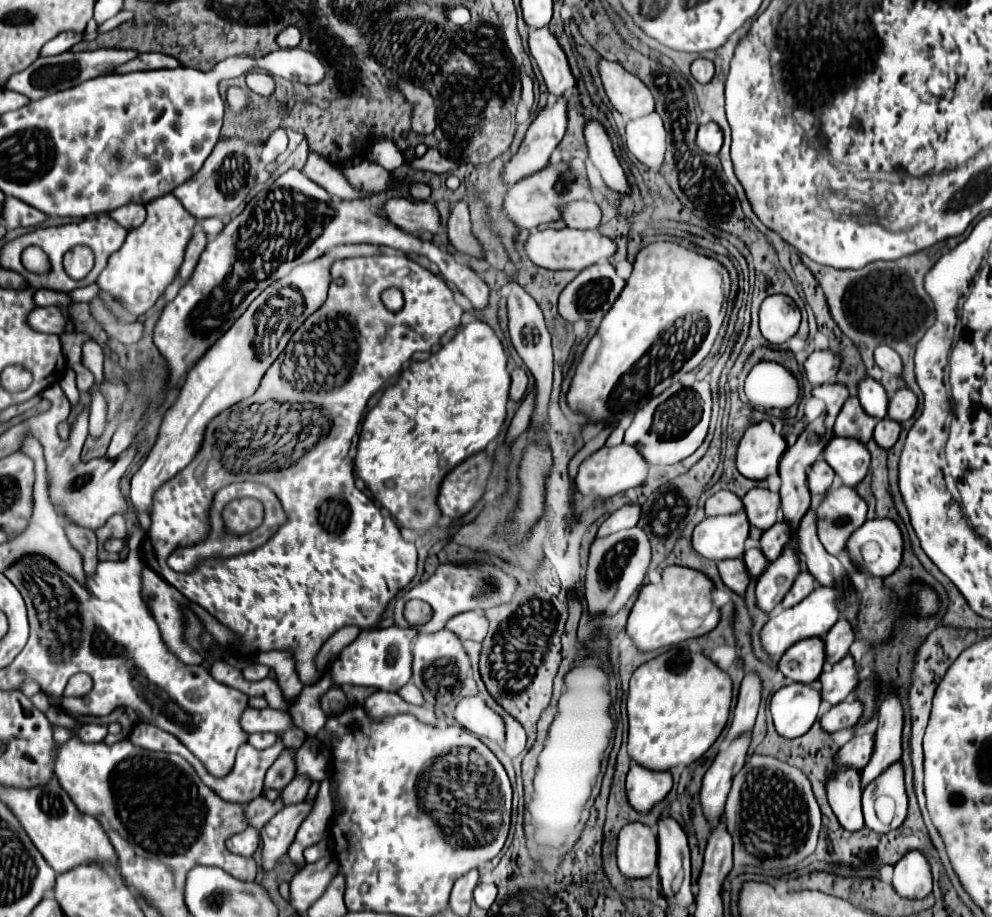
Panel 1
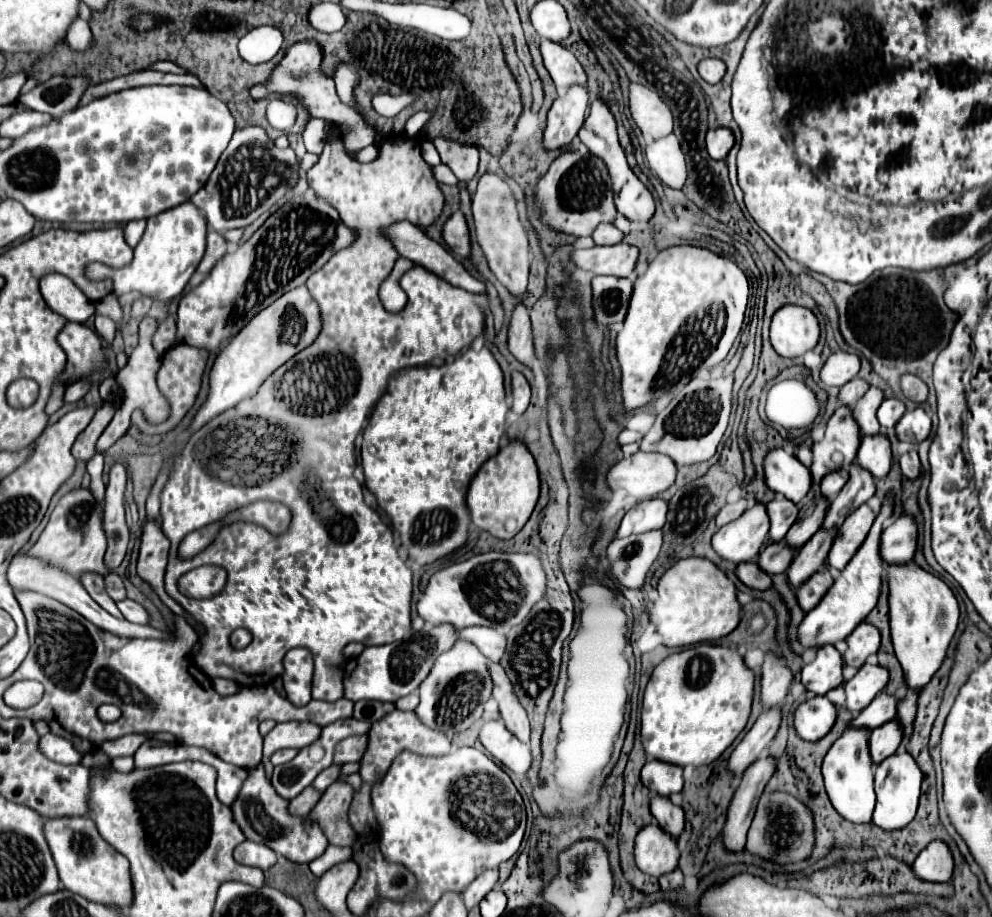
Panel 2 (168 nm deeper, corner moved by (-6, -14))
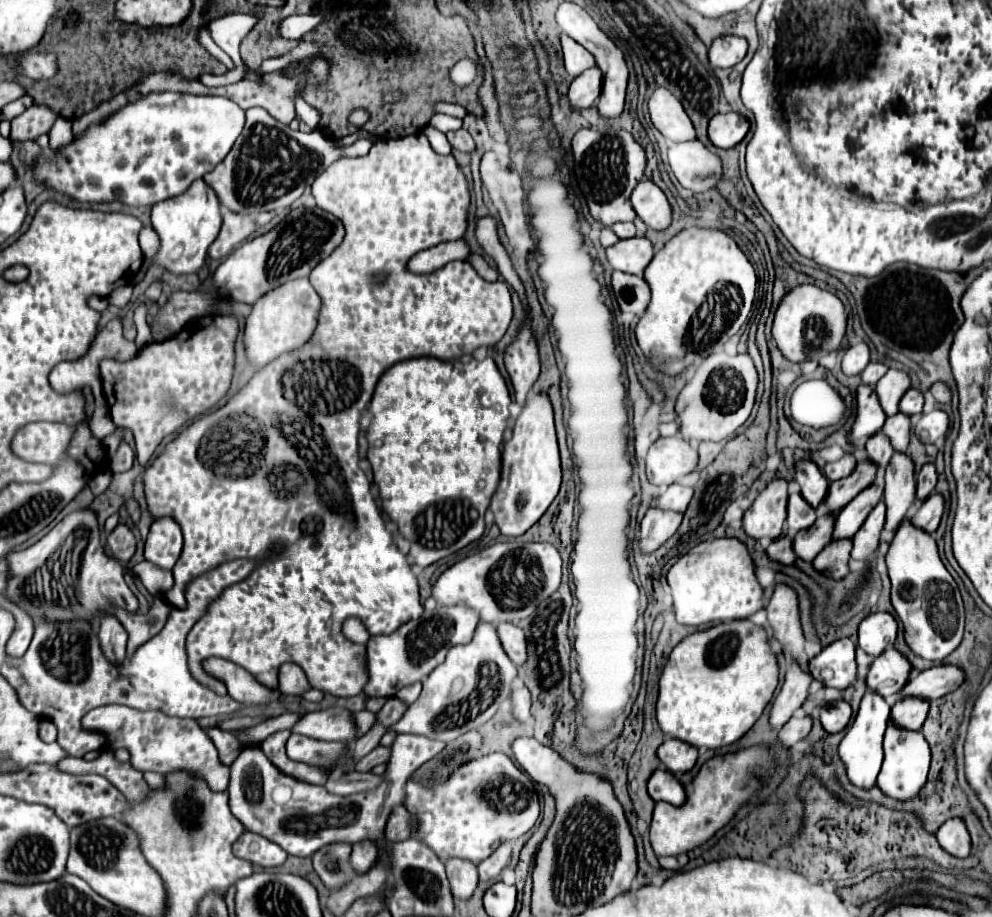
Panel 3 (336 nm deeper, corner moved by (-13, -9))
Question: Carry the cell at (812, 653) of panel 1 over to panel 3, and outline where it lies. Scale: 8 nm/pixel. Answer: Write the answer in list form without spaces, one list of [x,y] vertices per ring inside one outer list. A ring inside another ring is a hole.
[[[840,638],[828,644],[816,658],[810,660],[810,674],[820,680],[820,670],[830,668],[834,678],[826,682],[832,688],[848,688],[848,684],[856,676],[856,660],[854,660],[854,644],[848,638]]]

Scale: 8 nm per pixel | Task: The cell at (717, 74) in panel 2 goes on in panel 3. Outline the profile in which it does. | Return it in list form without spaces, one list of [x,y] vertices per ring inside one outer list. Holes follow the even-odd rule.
[[[722,36],[716,38],[708,50],[708,60],[712,68],[732,68],[746,54],[746,40],[738,36]]]

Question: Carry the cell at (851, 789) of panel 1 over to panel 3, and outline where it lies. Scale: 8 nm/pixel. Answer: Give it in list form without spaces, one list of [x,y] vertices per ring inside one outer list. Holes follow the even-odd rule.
[[[868,690],[860,702],[860,710],[858,710],[850,730],[846,732],[846,736],[842,738],[842,742],[838,746],[838,756],[846,768],[846,776],[848,776],[850,784],[860,790],[872,790],[876,786],[876,776],[880,772],[882,758],[884,758],[882,738],[884,738],[888,720],[890,720],[890,704],[882,696]]]

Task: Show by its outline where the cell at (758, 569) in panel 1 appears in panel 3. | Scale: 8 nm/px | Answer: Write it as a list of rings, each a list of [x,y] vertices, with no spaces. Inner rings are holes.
[[[818,510],[818,520],[814,522],[814,526],[800,530],[798,534],[792,536],[792,546],[794,546],[794,554],[798,554],[800,560],[804,562],[812,562],[814,556],[830,544],[830,536],[832,536],[832,526],[834,526],[834,518],[832,514]]]

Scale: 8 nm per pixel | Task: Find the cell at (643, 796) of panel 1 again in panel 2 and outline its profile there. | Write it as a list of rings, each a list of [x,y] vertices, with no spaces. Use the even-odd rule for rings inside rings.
[[[651,759],[645,763],[641,771],[641,781],[645,783],[645,787],[655,789],[659,795],[669,797],[683,789],[683,767]]]

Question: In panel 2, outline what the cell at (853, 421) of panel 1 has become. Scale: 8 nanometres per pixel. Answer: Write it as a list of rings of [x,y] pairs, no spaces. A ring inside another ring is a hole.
[[[871,387],[861,399],[859,403],[853,407],[853,415],[855,421],[861,425],[861,433],[863,435],[875,435],[879,433],[881,425],[877,421],[877,409],[883,403],[883,391],[877,387]]]

